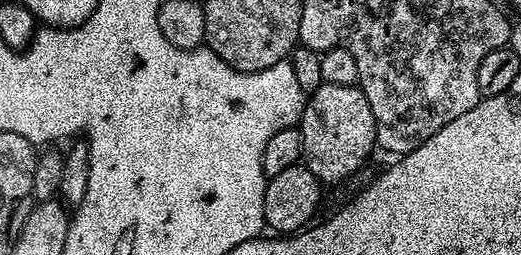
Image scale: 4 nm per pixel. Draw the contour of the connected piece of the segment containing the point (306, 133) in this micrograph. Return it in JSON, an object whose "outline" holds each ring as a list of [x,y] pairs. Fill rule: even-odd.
{"outline":[[[322,84],[314,93],[307,95],[304,111],[300,114],[298,129],[302,136],[303,165],[308,167],[321,183],[340,182],[348,178],[368,157],[372,150],[377,149],[376,125],[374,112],[370,112],[370,100],[366,100],[363,90],[359,85],[347,86],[346,84]]]}

